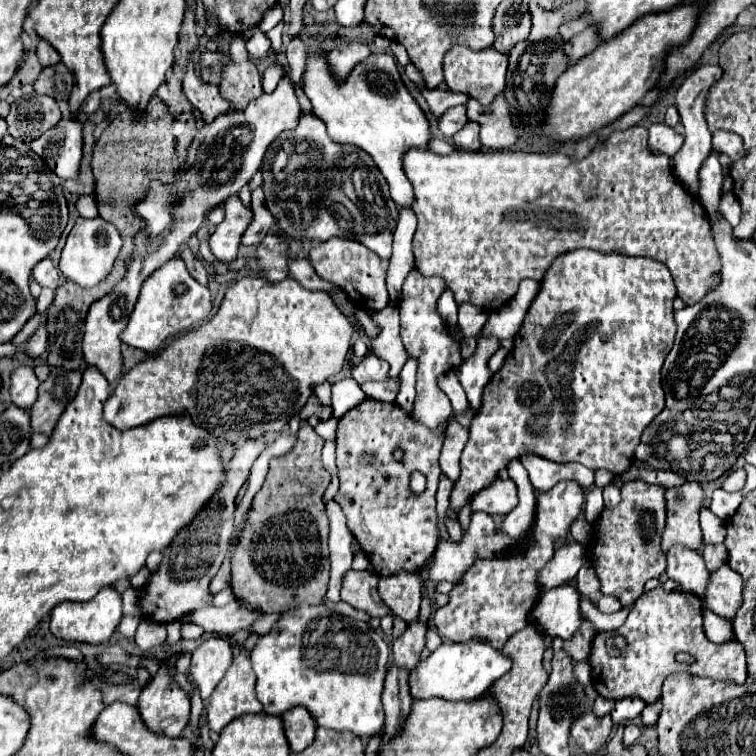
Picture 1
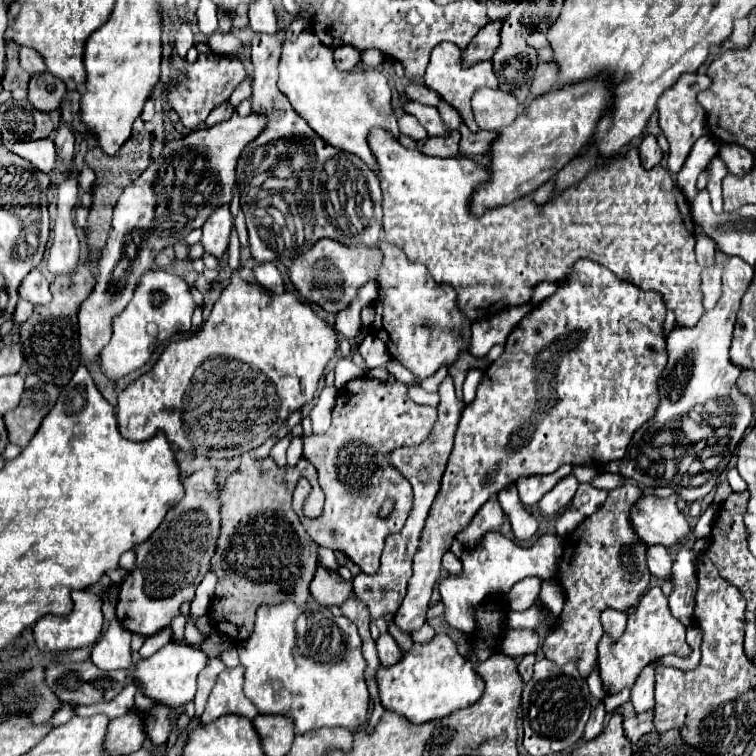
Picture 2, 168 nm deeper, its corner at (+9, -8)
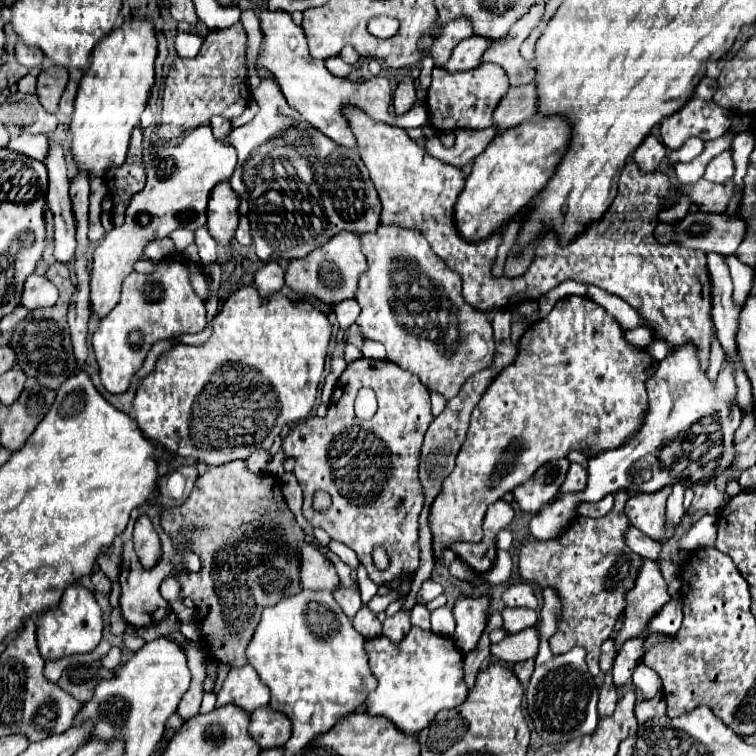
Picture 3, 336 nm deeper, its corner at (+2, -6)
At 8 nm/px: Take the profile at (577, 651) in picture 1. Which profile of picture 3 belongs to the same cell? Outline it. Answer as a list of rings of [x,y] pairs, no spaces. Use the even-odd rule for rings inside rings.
[[[623,490],[615,494],[615,506],[601,518],[575,518],[573,524],[555,540],[535,540],[521,548],[519,572],[527,582],[535,582],[541,588],[553,586],[563,600],[563,620],[559,630],[549,638],[553,654],[565,654],[573,646],[587,650],[587,666],[593,676],[599,676],[601,644],[613,632],[619,614],[625,610],[625,594],[637,580],[643,558],[633,554],[625,542],[625,530],[629,520],[623,514],[623,506],[629,494]]]

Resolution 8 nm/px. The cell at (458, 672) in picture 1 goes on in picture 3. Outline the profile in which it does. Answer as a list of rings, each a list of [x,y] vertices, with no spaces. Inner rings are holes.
[[[413,626],[401,644],[377,636],[367,640],[365,650],[369,654],[371,672],[379,682],[367,696],[367,712],[393,720],[405,734],[421,732],[439,710],[461,706],[469,694],[463,678],[463,654],[457,650],[453,638]]]

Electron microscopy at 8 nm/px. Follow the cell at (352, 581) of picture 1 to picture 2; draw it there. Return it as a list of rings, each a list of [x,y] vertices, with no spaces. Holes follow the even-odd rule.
[[[318,564],[314,580],[310,584],[310,590],[318,604],[340,606],[344,600],[348,600],[348,596],[352,596],[352,582],[342,580],[342,576],[338,572],[326,570],[324,566]]]

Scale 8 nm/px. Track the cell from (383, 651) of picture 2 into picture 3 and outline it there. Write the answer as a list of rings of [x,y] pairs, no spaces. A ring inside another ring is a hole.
[[[397,612],[391,618],[385,618],[383,622],[383,632],[391,642],[401,642],[401,638],[405,638],[405,634],[409,632],[411,622],[409,622],[409,612]]]

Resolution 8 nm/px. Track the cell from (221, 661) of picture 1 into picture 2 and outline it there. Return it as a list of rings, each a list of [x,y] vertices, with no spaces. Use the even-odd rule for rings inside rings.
[[[168,642],[150,658],[138,660],[132,676],[134,676],[134,684],[142,688],[146,698],[154,700],[156,704],[174,708],[174,706],[182,706],[182,704],[194,700],[196,676],[206,664],[208,664],[208,658],[206,658],[206,654],[202,654],[202,650],[192,648],[188,644]]]

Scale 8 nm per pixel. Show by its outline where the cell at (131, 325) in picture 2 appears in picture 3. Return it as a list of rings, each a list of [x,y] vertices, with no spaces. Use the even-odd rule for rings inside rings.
[[[181,254],[165,260],[163,266],[153,274],[129,274],[123,282],[119,304],[101,320],[93,334],[93,350],[103,386],[113,394],[125,392],[155,342],[179,334],[201,332],[205,324],[205,304],[189,282],[189,270]]]

